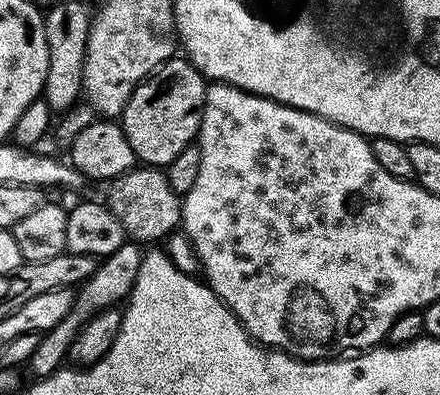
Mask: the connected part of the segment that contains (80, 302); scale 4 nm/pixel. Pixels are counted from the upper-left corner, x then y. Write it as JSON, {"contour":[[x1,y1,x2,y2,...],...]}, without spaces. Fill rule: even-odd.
{"contour":[[128,241,123,243,115,253,106,256,100,262,94,274,76,292,75,301,70,307,69,313,53,329,40,336,37,349,34,350,25,367,26,371,28,370,33,375,32,378,40,379,57,371,67,359,68,350,76,339,77,333,83,328,85,321,91,319,99,311,116,306,130,294,135,286,137,273,140,271,142,256,143,251,140,244]]}

